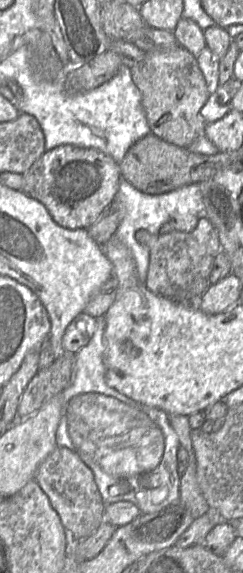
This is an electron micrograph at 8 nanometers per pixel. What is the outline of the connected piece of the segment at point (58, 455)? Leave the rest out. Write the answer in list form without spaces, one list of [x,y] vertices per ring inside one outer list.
[[[56,446],[55,449],[39,465],[35,474],[35,480],[37,481],[40,488],[44,491],[44,493],[48,496],[52,508],[56,511],[56,513],[60,517],[62,525],[67,532],[67,542],[68,537],[70,537],[70,539],[72,540],[86,539],[100,527],[100,524],[103,522],[105,503],[103,502],[99,489],[96,485],[93,471],[90,469],[90,467],[88,467],[88,465],[81,459],[81,457],[74,450],[66,447]]]

